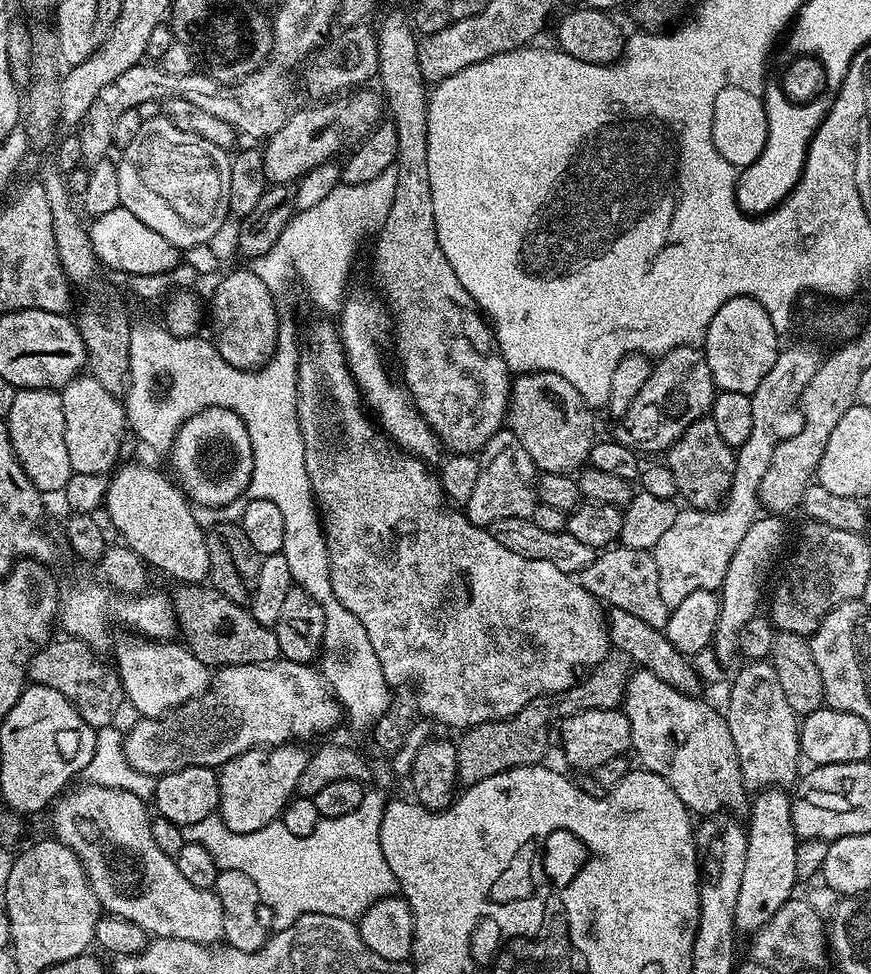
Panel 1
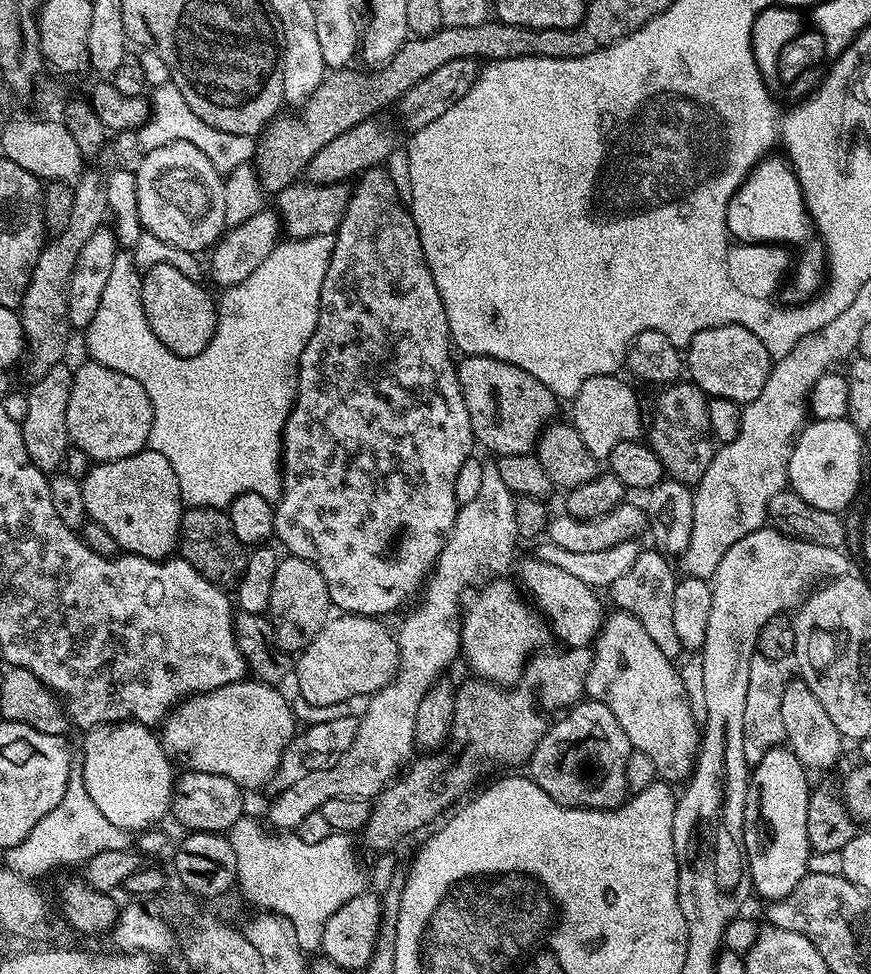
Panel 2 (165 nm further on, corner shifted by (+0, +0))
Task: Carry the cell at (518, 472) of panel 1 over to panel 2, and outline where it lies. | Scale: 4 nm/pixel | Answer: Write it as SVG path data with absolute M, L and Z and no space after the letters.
M490 462L484 464L484 469L482 470L482 483L480 489L478 489L478 494L471 500L471 502L466 502L465 504L459 505L456 510L456 521L454 526L450 530L447 542L442 546L442 554L436 560L436 567L431 573L430 579L427 581L426 589L423 591L422 597L424 596L424 601L421 602L420 606L404 621L400 624L400 632L395 633L396 645L400 651L400 665L396 671L396 679L392 683L388 684L382 690L372 693L370 699L367 701L368 709L364 712L364 717L361 715L359 717L356 733L354 734L354 742L350 742L350 750L346 750L346 754L342 754L342 758L338 758L338 762L334 762L334 766L330 766L326 770L314 770L314 774L306 774L306 778L298 778L298 782L294 782L294 786L289 788L281 787L279 789L280 793L276 796L276 801L268 808L268 820L273 824L273 829L276 830L294 830L298 826L298 822L302 822L302 818L306 818L306 814L314 814L319 812L320 808L326 803L330 802L330 798L362 798L366 801L371 801L373 798L380 795L397 776L400 775L402 769L413 759L414 749L416 748L416 735L414 734L414 722L416 721L416 715L418 714L418 706L422 702L422 698L426 698L426 690L430 690L430 686L435 684L437 680L441 679L445 675L444 672L452 664L452 659L459 657L461 655L460 651L460 626L462 623L462 604L460 608L460 595L467 590L471 584L477 582L480 576L487 577L489 574L487 572L492 572L495 568L500 568L508 559L512 556L512 551L516 548L516 540L521 539L520 531L518 530L518 518L516 517L516 501L517 497L513 495L509 486L506 486L505 482L502 482L502 477L499 474L499 470L495 463L490 464Z

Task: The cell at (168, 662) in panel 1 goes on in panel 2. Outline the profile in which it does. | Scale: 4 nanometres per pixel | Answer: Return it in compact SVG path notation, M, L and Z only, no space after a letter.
M245 678L237 684L227 684L213 692L197 694L177 704L168 713L158 732L160 747L177 765L184 764L180 766L185 769L206 774L222 774L244 790L260 788L279 772L282 754L298 731L296 716L280 691L279 687L264 684L261 680Z

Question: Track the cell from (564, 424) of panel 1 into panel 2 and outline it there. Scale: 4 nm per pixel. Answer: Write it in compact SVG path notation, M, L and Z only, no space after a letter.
M464 356L458 371L466 410L470 410L472 439L479 447L497 452L497 457L531 453L540 433L557 419L558 397L518 366L489 356Z

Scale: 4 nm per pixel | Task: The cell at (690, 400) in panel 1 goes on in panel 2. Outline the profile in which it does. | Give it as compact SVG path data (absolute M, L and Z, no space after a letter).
M616 374L586 378L586 382L582 382L582 390L578 390L578 394L570 402L570 408L572 408L570 422L578 430L582 443L586 445L586 450L590 450L590 454L594 454L598 458L607 458L610 450L614 450L614 446L618 446L618 442L639 440L642 436L640 408L636 405L636 392L626 381L619 380L620 378Z

